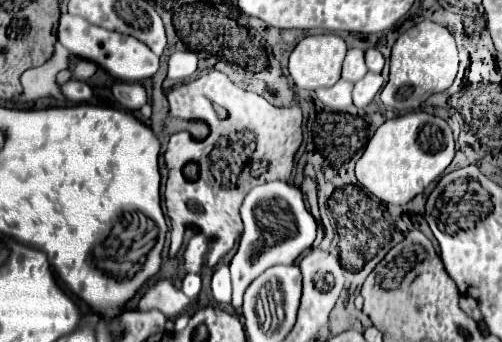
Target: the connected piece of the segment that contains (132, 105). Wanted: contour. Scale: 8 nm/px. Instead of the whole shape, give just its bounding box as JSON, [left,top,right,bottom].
[112,81,146,111]

